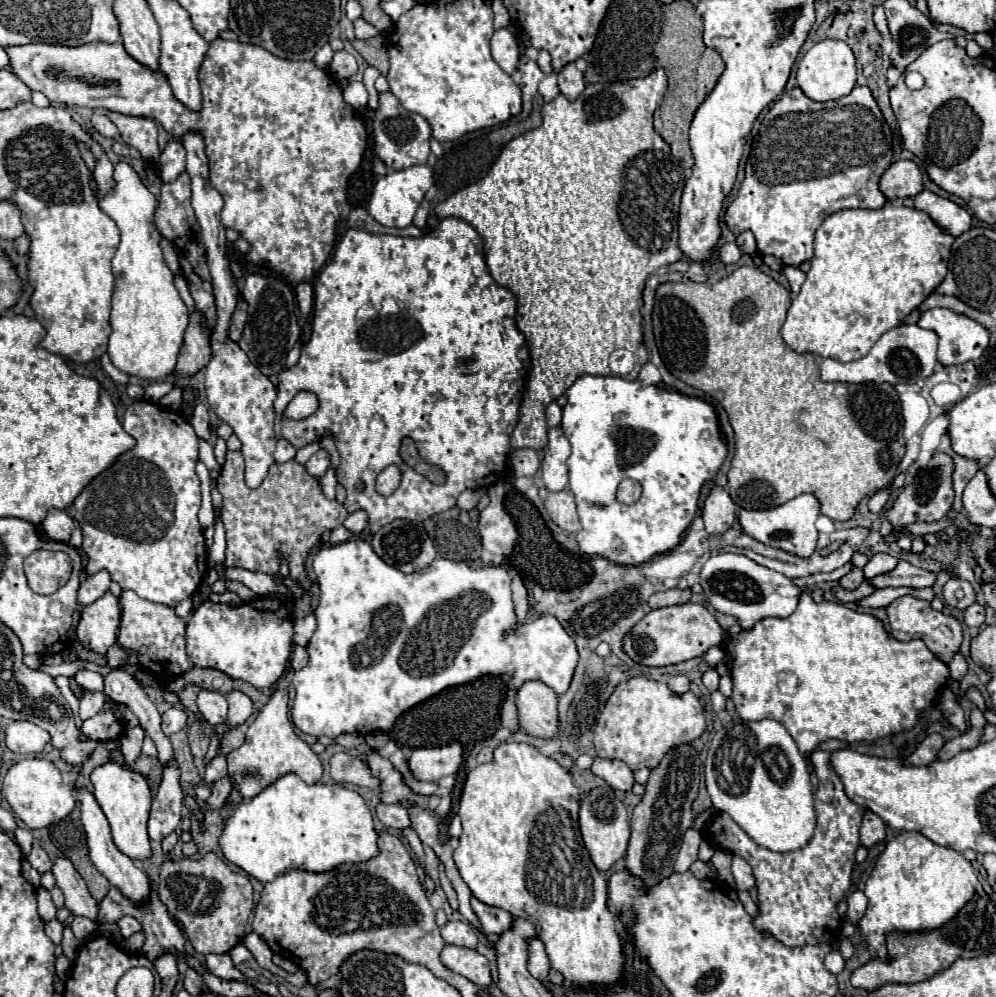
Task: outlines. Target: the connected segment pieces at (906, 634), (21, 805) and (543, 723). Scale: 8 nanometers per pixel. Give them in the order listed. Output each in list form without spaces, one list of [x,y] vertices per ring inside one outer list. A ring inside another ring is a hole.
[[[903,596],[893,600],[887,606],[887,616],[889,616],[889,624],[891,624],[891,634],[901,640],[901,642],[909,642],[913,638],[923,638],[923,642],[927,642],[927,648],[945,664],[951,662],[951,658],[955,656],[955,652],[961,646],[963,634],[961,634],[961,624],[953,618],[953,616],[945,616],[943,612],[937,612],[931,608],[929,602],[925,600],[917,600],[913,596]]]
[[[25,758],[11,766],[3,780],[3,796],[13,808],[15,816],[19,816],[29,828],[45,828],[59,822],[75,808],[73,788],[63,780],[61,772],[51,762],[41,758]]]
[[[525,682],[515,696],[521,728],[535,738],[553,738],[559,730],[557,694],[543,682]]]

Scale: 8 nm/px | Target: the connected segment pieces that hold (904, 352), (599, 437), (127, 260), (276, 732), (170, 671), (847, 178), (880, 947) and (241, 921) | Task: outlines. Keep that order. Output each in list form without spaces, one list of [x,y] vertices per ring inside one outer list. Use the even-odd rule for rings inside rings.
[[[901,324],[889,332],[885,332],[869,354],[855,362],[837,362],[833,358],[825,358],[821,364],[821,380],[823,382],[889,382],[889,384],[921,384],[927,376],[933,374],[937,364],[937,334],[933,330],[919,328],[917,324]]]
[[[579,376],[565,394],[567,404],[563,408],[561,428],[571,444],[571,456],[567,460],[569,488],[575,494],[577,514],[583,526],[577,536],[579,550],[627,566],[643,564],[657,554],[673,550],[697,516],[703,484],[719,472],[727,456],[715,408],[701,398],[663,390],[659,386],[641,388],[637,380],[623,380],[619,376]],[[623,478],[637,480],[643,486],[641,500],[631,506],[615,500],[615,492]]]
[[[125,162],[115,164],[115,188],[101,198],[101,210],[115,220],[121,244],[113,256],[113,310],[111,310],[111,336],[109,356],[111,362],[125,374],[141,380],[161,380],[173,374],[185,328],[189,324],[189,312],[183,304],[175,284],[173,272],[163,260],[159,246],[161,234],[153,222],[157,208],[155,196],[141,182],[139,174]]]
[[[273,692],[271,700],[261,708],[257,720],[249,726],[245,744],[237,750],[227,754],[229,764],[229,776],[239,786],[239,792],[245,800],[257,796],[263,788],[279,780],[281,776],[293,772],[301,776],[307,784],[317,784],[323,774],[321,760],[317,754],[293,732],[293,724],[289,720],[289,708],[287,708],[287,692]]]
[[[125,590],[119,598],[121,602],[121,626],[119,626],[119,644],[125,650],[139,652],[139,666],[151,670],[159,678],[173,678],[189,670],[191,660],[185,652],[185,622],[175,616],[173,608],[161,606],[149,600],[139,598],[131,590]]]
[[[855,86],[851,90],[851,94],[847,96],[841,96],[837,100],[829,100],[829,102],[815,102],[811,98],[807,98],[803,94],[801,88],[793,88],[789,92],[785,92],[781,96],[781,100],[777,100],[769,112],[765,114],[763,122],[761,122],[761,128],[759,128],[759,136],[757,136],[757,142],[753,144],[753,150],[751,150],[751,156],[749,156],[749,162],[747,162],[747,170],[745,170],[745,180],[739,188],[739,194],[737,198],[733,200],[733,204],[727,208],[725,212],[725,222],[729,224],[729,228],[733,230],[733,234],[741,234],[743,230],[751,230],[757,238],[757,250],[767,256],[775,256],[779,258],[783,264],[787,266],[801,266],[805,260],[811,260],[813,258],[813,236],[815,236],[815,230],[821,226],[821,222],[843,210],[843,208],[883,208],[887,198],[883,196],[883,192],[879,190],[879,178],[881,174],[891,166],[893,162],[893,152],[891,152],[891,140],[893,140],[893,134],[891,134],[891,128],[887,126],[871,90],[867,86]]]
[[[903,832],[895,836],[865,882],[869,898],[867,912],[857,922],[861,932],[861,948],[871,950],[879,960],[889,962],[885,938],[889,932],[925,932],[937,930],[973,898],[977,876],[963,854],[933,844],[921,832]]]
[[[207,852],[201,860],[167,860],[161,866],[157,896],[167,906],[169,916],[181,922],[183,932],[199,954],[223,954],[239,944],[253,910],[253,886],[249,878],[233,872],[213,852]]]

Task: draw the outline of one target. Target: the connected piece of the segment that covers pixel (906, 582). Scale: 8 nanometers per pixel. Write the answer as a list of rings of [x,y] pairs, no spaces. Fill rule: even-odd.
[[[899,562],[891,572],[879,574],[867,580],[873,588],[887,588],[887,586],[913,586],[913,588],[925,588],[933,586],[935,574],[921,570],[909,562]]]

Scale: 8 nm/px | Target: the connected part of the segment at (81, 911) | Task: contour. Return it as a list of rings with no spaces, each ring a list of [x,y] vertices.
[[[65,856],[55,858],[53,874],[57,878],[57,886],[65,894],[65,908],[69,908],[75,916],[87,916],[91,920],[97,918],[97,900],[89,894],[85,880],[73,868],[71,860]]]

